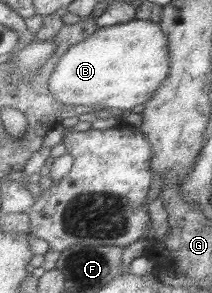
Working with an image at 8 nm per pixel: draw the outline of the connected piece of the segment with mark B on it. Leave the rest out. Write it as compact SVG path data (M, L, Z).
M135 19L125 24L101 27L93 36L73 46L58 63L55 75L51 79L51 90L57 100L79 106L81 109L94 106L101 108L120 108L126 112L147 104L163 83L171 78L171 38L165 32L161 22L150 19Z

